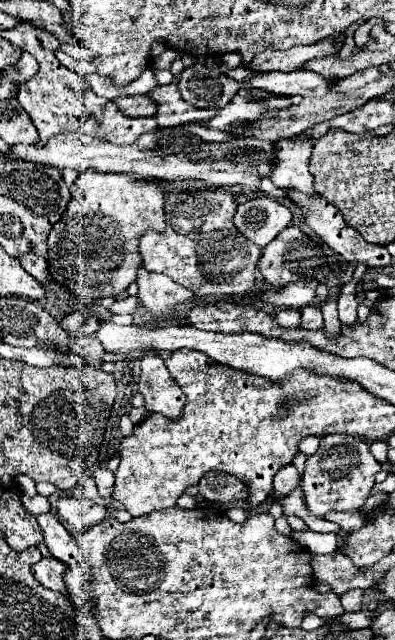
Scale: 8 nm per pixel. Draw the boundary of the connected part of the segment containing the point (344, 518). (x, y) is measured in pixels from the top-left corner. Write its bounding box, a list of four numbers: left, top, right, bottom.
[324,510,364,532]

